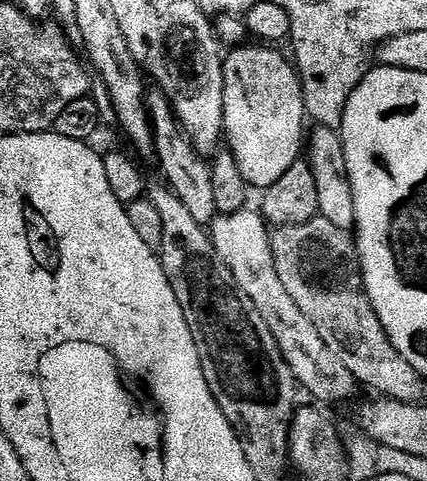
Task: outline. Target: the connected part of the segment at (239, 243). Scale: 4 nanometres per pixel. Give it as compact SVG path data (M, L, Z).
M245 209L234 215L219 215L210 224L212 244L222 257L226 269L238 281L238 289L254 301L254 309L262 313L262 321L266 321L266 329L274 333L274 341L286 361L290 365L290 373L301 388L304 387L320 403L344 403L352 399L358 392L355 377L330 353L326 341L318 337L318 329L306 321L302 309L294 305L290 293L286 293L286 285L278 281L278 269L274 269L274 253L269 224L259 210Z

